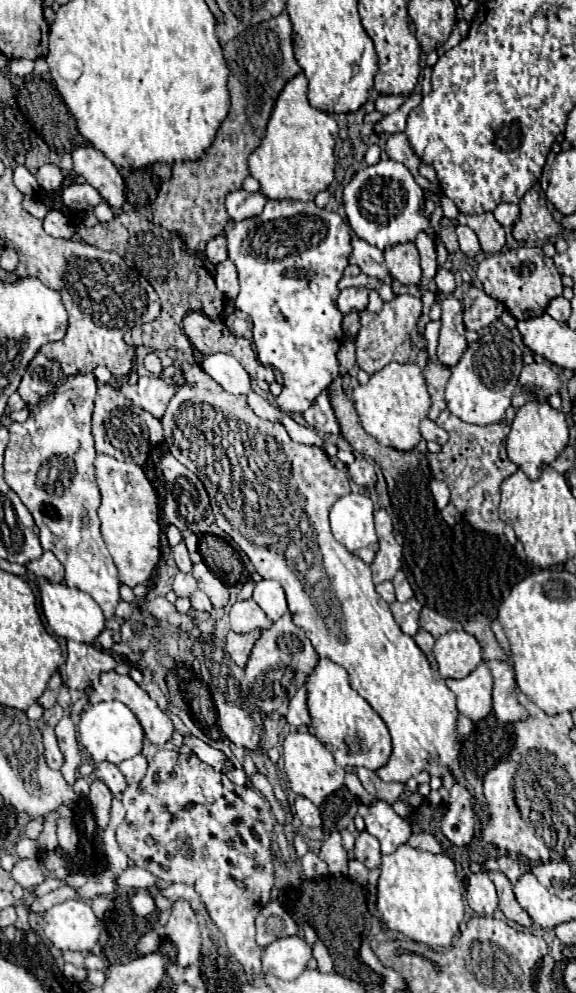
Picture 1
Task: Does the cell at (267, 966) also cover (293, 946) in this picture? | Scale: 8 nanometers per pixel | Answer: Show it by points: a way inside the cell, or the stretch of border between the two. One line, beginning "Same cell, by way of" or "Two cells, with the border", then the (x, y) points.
Same cell, by way of (280, 955)

